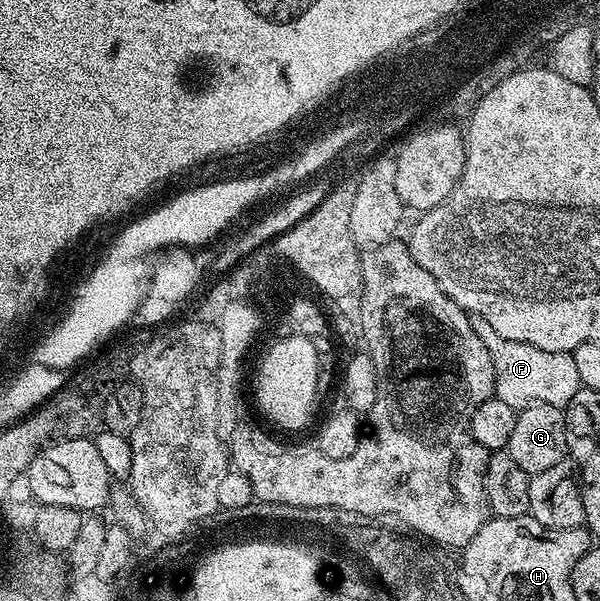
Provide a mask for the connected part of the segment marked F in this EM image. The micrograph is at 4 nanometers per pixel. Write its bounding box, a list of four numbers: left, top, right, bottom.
[472,316,582,410]

